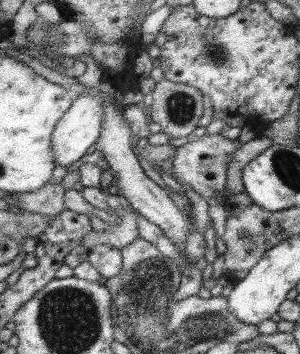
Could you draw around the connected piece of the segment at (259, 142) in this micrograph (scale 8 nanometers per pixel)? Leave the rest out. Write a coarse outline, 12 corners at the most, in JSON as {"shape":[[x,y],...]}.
{"shape":[[266,135],[238,145],[226,171],[232,197],[244,191],[240,169],[272,147]]}

